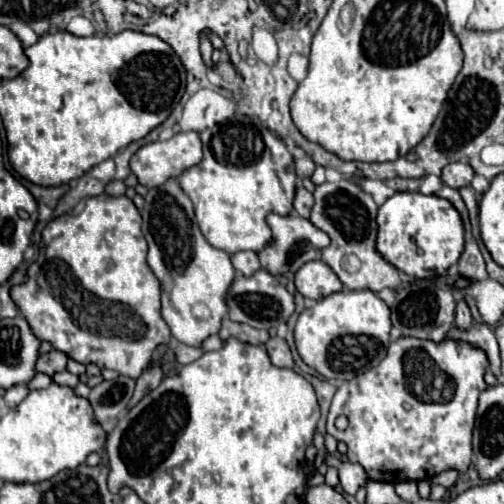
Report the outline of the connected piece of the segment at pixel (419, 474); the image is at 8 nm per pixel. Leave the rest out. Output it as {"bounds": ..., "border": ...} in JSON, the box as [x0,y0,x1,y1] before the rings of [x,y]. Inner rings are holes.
{"bounds":[328,336,486,482],"border":[[[404,336],[388,346],[386,358],[376,368],[358,374],[356,378],[344,382],[336,390],[328,412],[328,434],[348,444],[348,460],[358,462],[366,470],[370,480],[418,482],[430,480],[432,476],[446,470],[458,470],[462,474],[468,470],[472,458],[472,428],[476,418],[478,396],[486,388],[486,368],[486,354],[478,348],[472,348],[466,342],[454,342],[448,338],[440,344],[434,344],[430,340]],[[340,414],[348,416],[350,422],[344,432],[340,432],[334,426],[334,420]]]}

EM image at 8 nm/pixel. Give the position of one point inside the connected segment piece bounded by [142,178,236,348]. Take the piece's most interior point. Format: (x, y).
(194, 276)

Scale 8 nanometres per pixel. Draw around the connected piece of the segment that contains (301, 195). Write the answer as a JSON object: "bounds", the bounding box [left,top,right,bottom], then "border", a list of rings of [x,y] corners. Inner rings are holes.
{"bounds":[294,184,314,218],"border":[[[298,184],[296,198],[294,198],[294,210],[296,210],[296,214],[300,214],[302,218],[310,218],[312,206],[314,206],[314,196],[312,196],[312,192],[308,192],[302,184]]]}

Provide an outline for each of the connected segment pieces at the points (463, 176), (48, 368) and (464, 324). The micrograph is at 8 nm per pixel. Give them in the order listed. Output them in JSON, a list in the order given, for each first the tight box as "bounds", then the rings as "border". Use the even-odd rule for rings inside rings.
[{"bounds":[442,162,474,190],"border":[[[454,162],[454,164],[448,164],[444,170],[442,170],[442,182],[454,190],[462,188],[462,186],[468,186],[470,180],[474,178],[474,170],[470,168],[470,164],[466,162]]]},{"bounds":[36,350,68,376],"border":[[[50,350],[48,354],[42,354],[36,362],[36,370],[38,372],[44,372],[48,376],[56,374],[56,372],[62,372],[66,368],[66,362],[68,362],[68,356],[60,350]]]},{"bounds":[456,300,472,330],"border":[[[460,300],[456,304],[456,328],[460,330],[468,330],[472,326],[472,316],[470,316],[470,308],[466,306],[464,300]]]}]

